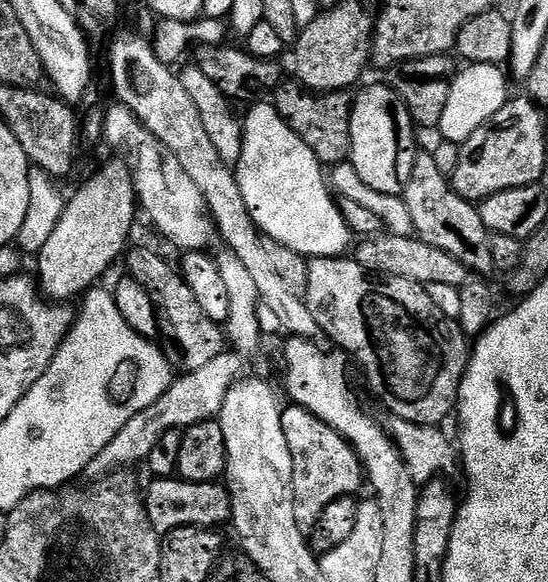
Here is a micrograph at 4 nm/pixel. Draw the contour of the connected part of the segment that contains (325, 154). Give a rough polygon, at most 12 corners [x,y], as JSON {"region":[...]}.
{"region":[[284,81],[273,104],[327,168],[351,156],[347,92]]}

